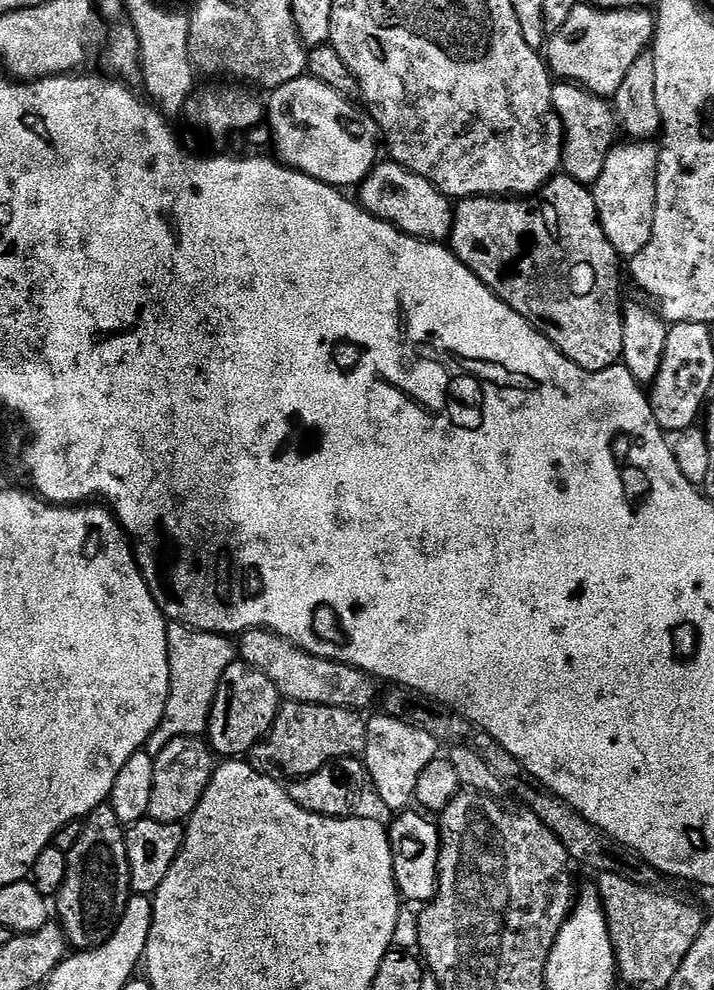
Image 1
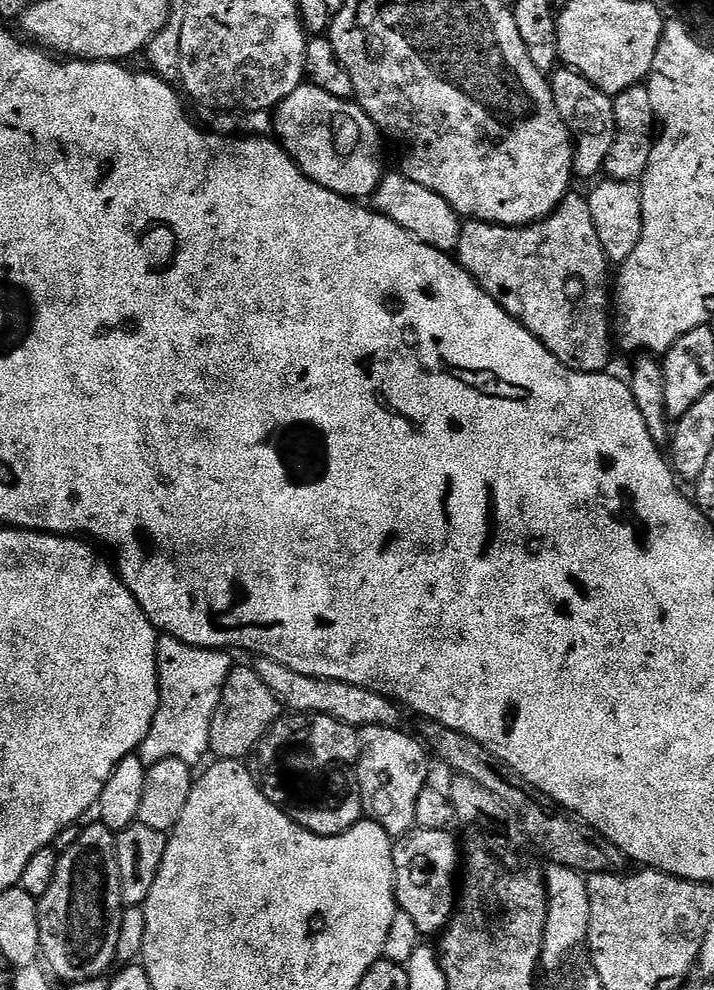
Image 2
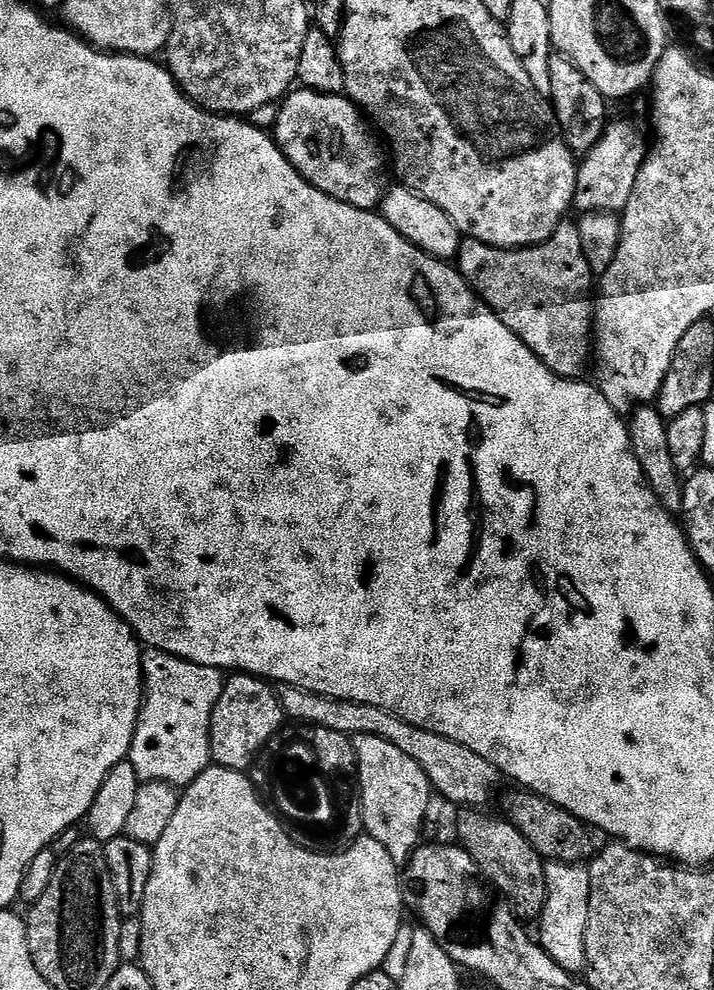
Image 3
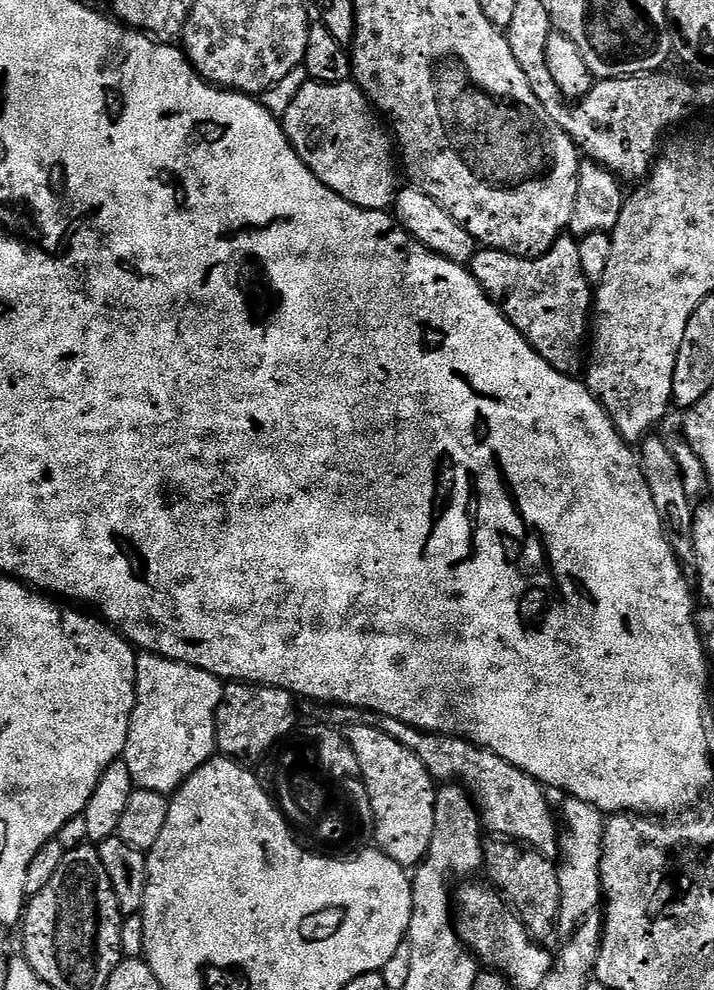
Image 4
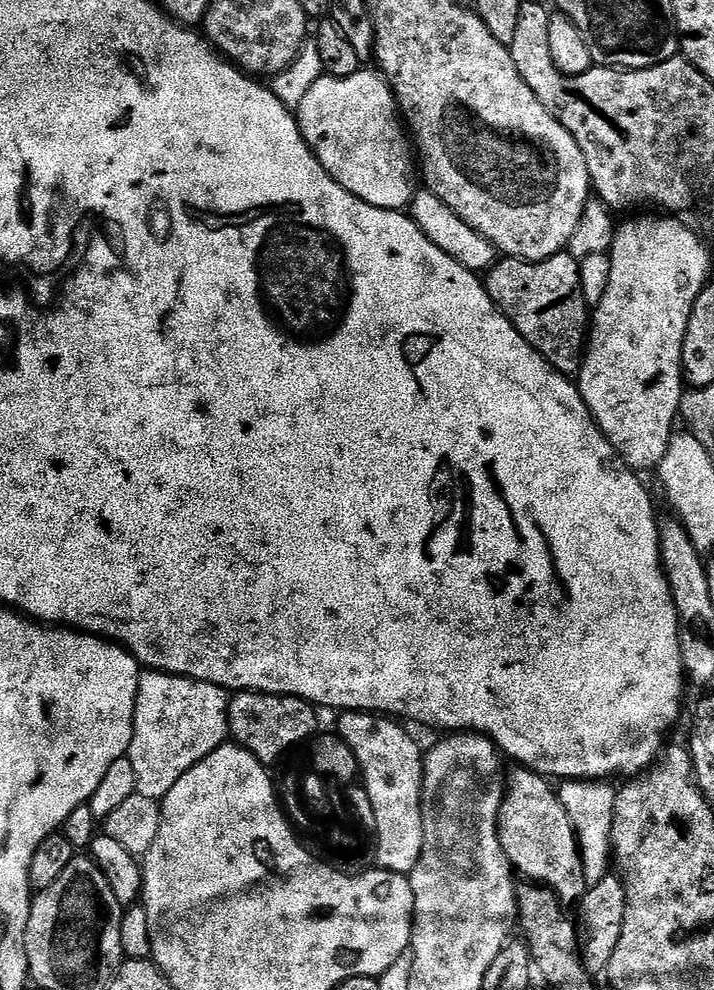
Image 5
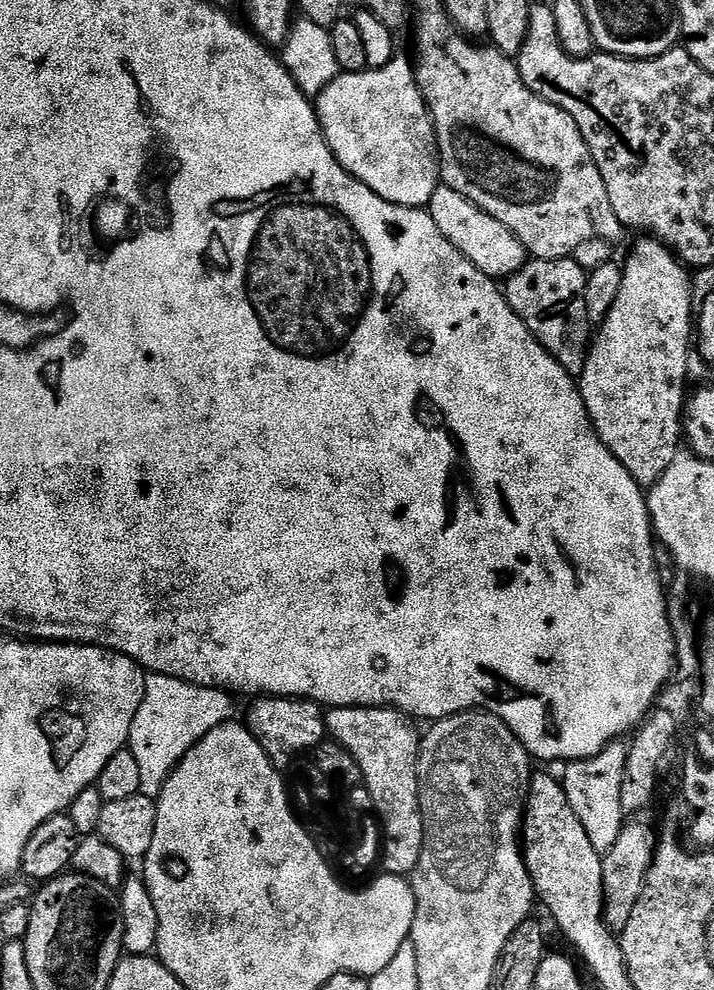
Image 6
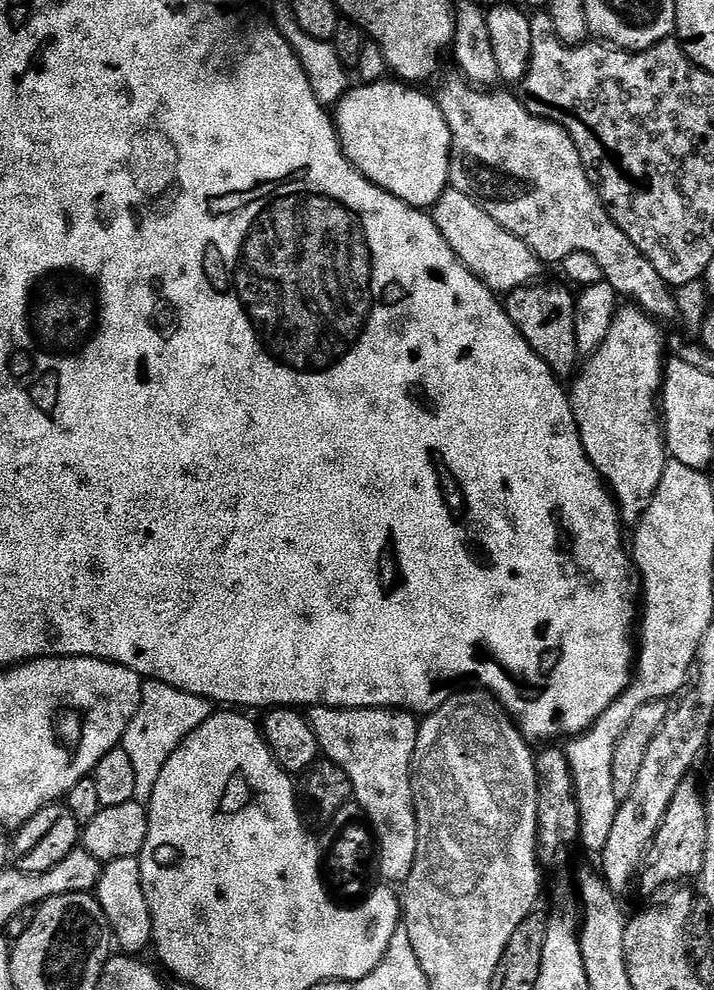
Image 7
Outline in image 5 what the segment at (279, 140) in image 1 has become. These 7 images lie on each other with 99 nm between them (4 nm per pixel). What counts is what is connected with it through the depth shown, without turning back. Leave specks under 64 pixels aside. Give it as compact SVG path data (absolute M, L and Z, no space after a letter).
M361 70L350 74L350 78L334 78L324 74L320 80L314 82L298 109L300 132L304 135L308 149L315 154L321 166L346 191L375 208L404 210L411 205L414 195L414 187L412 188L414 152L410 147L410 140L406 135L392 87L379 71L371 71Z

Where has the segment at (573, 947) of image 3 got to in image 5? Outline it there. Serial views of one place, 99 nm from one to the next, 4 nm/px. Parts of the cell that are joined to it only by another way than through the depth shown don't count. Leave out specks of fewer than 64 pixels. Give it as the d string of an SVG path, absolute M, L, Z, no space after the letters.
M563 781L557 796L566 808L572 829L580 846L581 868L587 885L598 884L609 875L612 864L611 844L613 805L616 804L617 789L605 781Z

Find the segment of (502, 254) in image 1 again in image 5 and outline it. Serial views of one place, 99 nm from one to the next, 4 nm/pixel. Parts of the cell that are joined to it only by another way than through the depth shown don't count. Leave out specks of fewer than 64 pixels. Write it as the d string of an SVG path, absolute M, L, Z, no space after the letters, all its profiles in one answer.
M565 250L556 256L540 258L537 264L527 264L524 260L504 260L492 265L486 272L488 296L496 307L524 336L524 341L556 372L569 378L575 377L584 361L586 337L590 331L590 307L583 298L579 282L580 261Z

